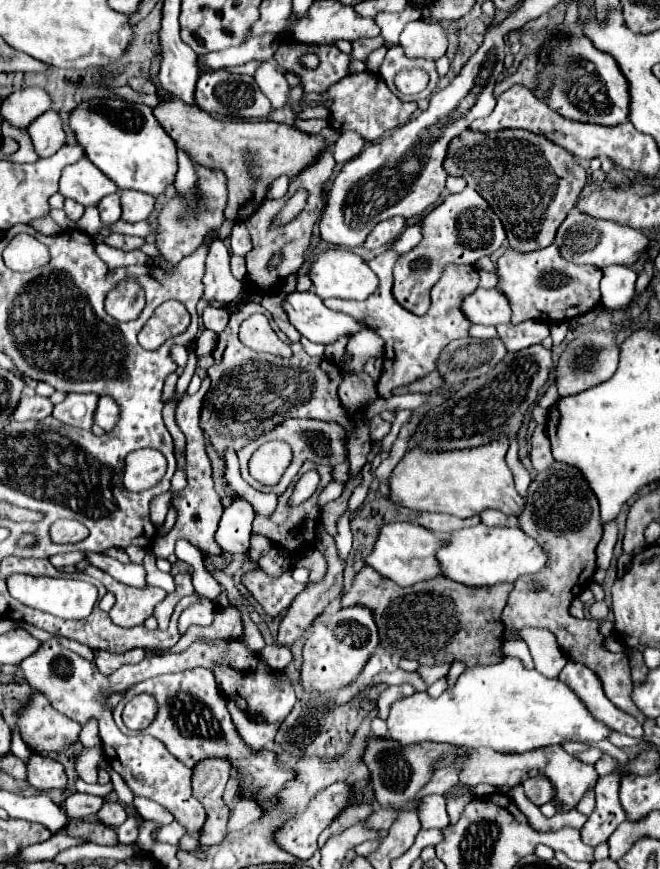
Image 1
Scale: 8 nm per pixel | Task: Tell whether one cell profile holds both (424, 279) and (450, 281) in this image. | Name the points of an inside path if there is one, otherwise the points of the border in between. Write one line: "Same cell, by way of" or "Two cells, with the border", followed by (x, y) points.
Two cells, with the border (430, 308), (430, 291), (433, 289), (433, 286), (437, 283), (437, 280), (441, 277), (442, 267), (445, 267), (446, 263), (473, 265)

